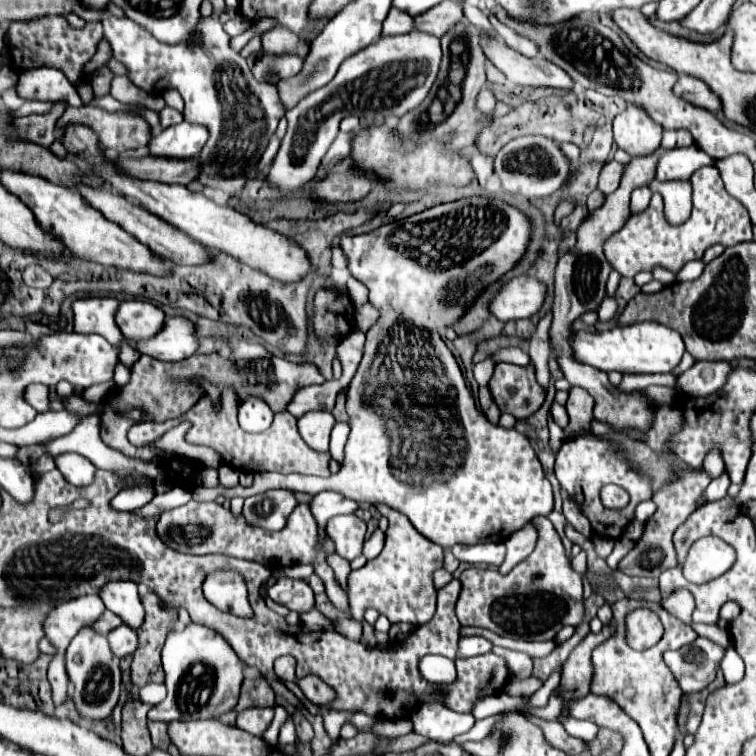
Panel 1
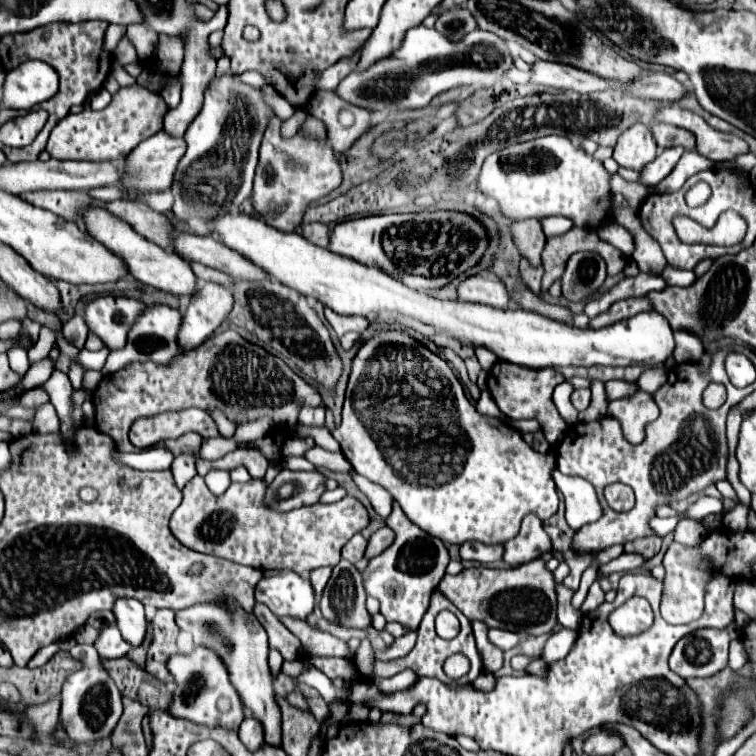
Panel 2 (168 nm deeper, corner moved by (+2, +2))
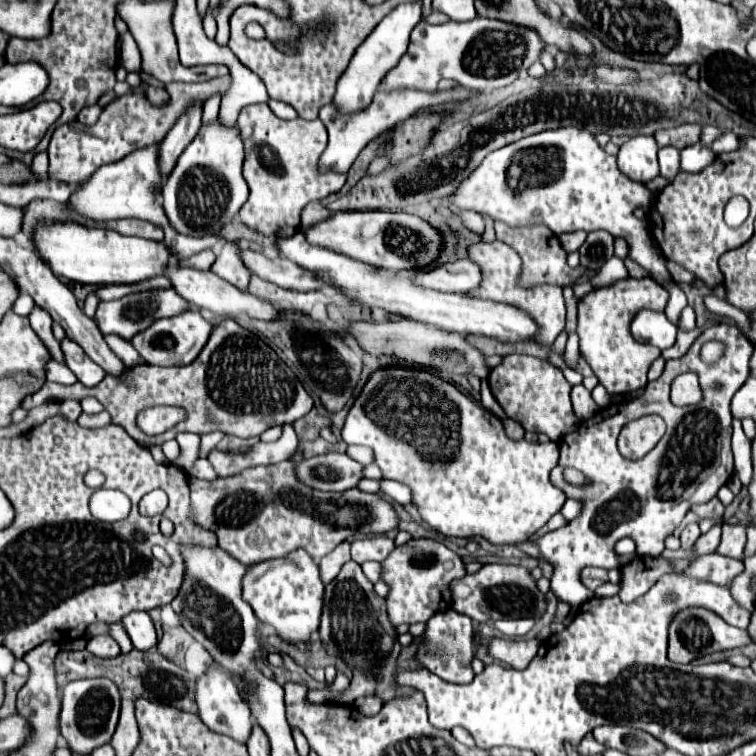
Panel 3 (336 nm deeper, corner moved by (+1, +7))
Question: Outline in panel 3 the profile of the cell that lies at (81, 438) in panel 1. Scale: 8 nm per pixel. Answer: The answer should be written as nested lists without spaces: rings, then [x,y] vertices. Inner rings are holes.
[[[174,439],[162,443],[162,451],[164,451],[164,455],[166,455],[166,459],[168,459],[170,463],[174,463],[174,461],[180,457],[180,447],[178,447],[178,443],[176,443]]]

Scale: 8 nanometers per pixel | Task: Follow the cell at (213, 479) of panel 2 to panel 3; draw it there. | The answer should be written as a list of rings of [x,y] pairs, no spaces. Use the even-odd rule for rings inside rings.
[[[198,459],[198,461],[192,465],[192,469],[190,469],[190,477],[212,481],[212,479],[216,479],[216,473],[214,473],[212,465],[208,463],[208,459]]]

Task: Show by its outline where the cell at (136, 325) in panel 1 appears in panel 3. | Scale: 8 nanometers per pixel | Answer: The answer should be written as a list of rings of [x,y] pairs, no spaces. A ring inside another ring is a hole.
[[[186,311],[170,319],[160,319],[152,323],[146,331],[134,335],[132,343],[136,351],[150,363],[150,365],[160,365],[160,367],[172,367],[172,365],[188,365],[192,363],[202,347],[206,345],[208,337],[212,333],[212,325],[198,313],[198,311]]]

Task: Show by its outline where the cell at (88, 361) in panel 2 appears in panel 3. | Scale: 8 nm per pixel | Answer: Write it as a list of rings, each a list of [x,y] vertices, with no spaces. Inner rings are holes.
[[[112,333],[112,335],[106,335],[106,343],[128,367],[146,365],[146,361],[142,361],[142,355],[134,349],[134,345],[130,345],[130,339],[124,339],[124,337],[118,337]]]

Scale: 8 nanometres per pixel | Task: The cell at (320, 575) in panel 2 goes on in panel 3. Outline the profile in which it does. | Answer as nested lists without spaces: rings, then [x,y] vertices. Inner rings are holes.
[[[350,541],[340,543],[332,553],[328,553],[326,557],[320,559],[320,575],[324,583],[330,583],[336,573],[342,569],[342,565],[350,561]]]

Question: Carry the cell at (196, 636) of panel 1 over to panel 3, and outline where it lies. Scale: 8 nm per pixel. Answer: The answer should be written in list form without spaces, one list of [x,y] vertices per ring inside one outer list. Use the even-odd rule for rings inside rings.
[[[212,665],[208,669],[208,675],[204,675],[198,681],[196,701],[198,701],[198,709],[200,709],[200,719],[212,731],[228,735],[228,737],[236,739],[238,743],[246,743],[246,737],[250,737],[250,729],[254,727],[254,719],[252,719],[250,707],[242,701],[242,697],[238,693],[238,687],[234,685],[232,677],[220,665]]]

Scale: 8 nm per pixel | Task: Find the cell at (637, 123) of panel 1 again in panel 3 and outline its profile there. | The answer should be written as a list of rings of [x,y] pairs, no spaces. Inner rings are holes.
[[[632,137],[620,147],[618,153],[618,169],[638,183],[648,183],[660,175],[658,171],[658,145],[654,137]]]

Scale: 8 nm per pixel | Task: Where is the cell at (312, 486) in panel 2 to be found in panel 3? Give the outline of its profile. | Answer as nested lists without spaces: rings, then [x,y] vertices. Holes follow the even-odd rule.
[[[332,451],[298,463],[296,473],[310,487],[322,491],[346,491],[358,487],[364,479],[364,465],[346,453]]]

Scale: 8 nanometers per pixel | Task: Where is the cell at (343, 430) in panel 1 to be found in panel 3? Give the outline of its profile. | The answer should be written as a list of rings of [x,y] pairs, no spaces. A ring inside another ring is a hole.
[[[384,479],[384,481],[382,481],[382,493],[388,495],[392,501],[402,503],[402,505],[410,505],[410,503],[412,503],[412,491],[410,491],[410,487],[404,485],[404,483]]]

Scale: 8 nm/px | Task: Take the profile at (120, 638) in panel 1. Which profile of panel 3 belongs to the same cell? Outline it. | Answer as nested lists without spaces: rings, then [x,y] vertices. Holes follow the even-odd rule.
[[[96,635],[96,637],[92,637],[88,641],[86,649],[90,653],[94,653],[96,657],[102,657],[102,659],[110,659],[110,657],[118,657],[120,655],[120,647],[110,635]]]

